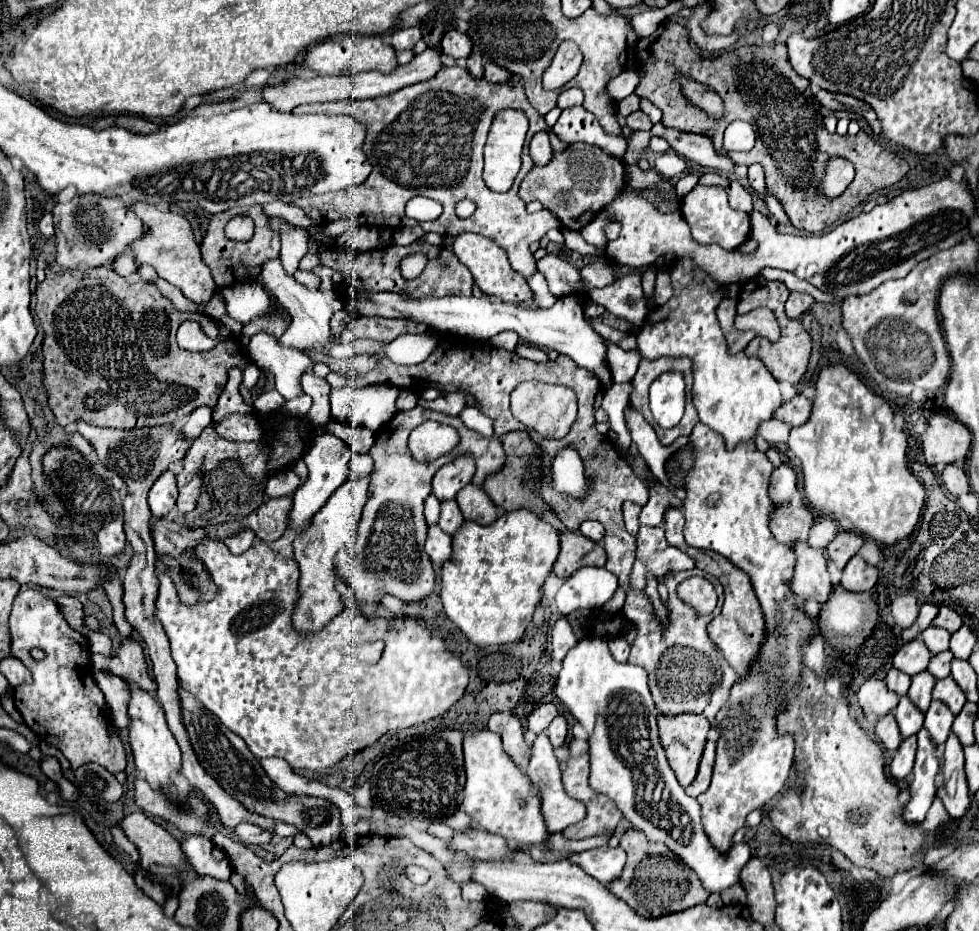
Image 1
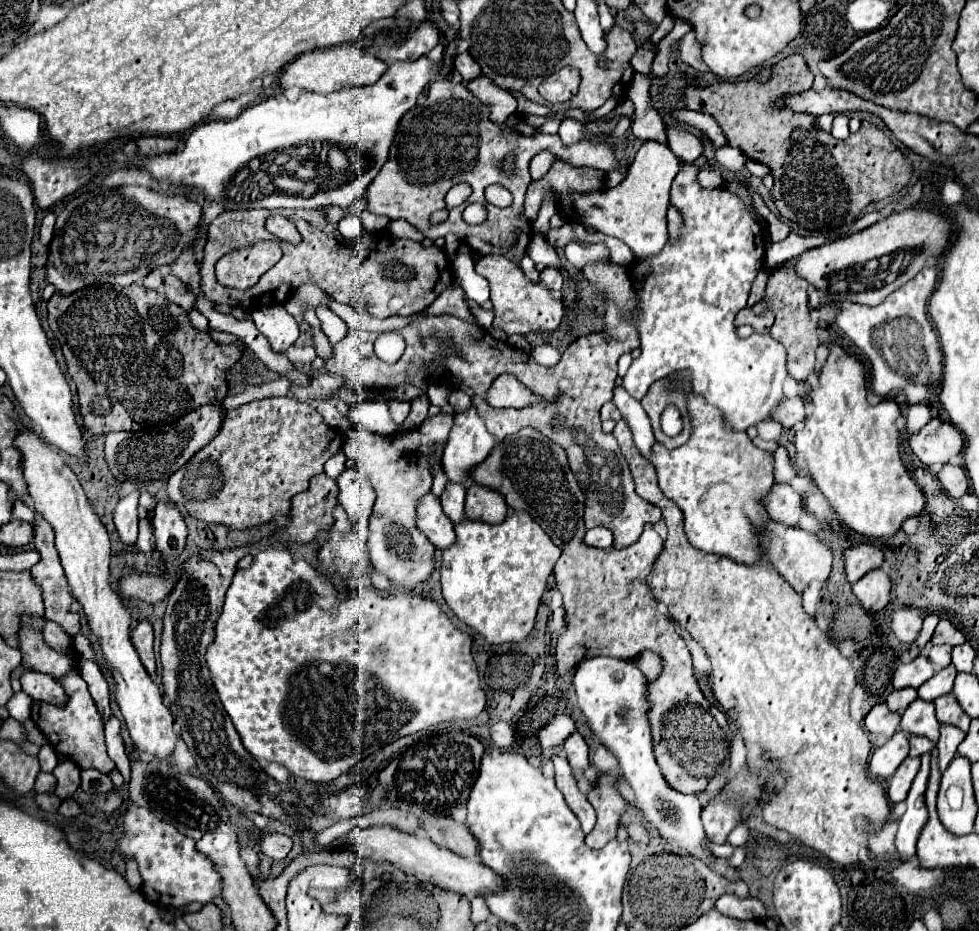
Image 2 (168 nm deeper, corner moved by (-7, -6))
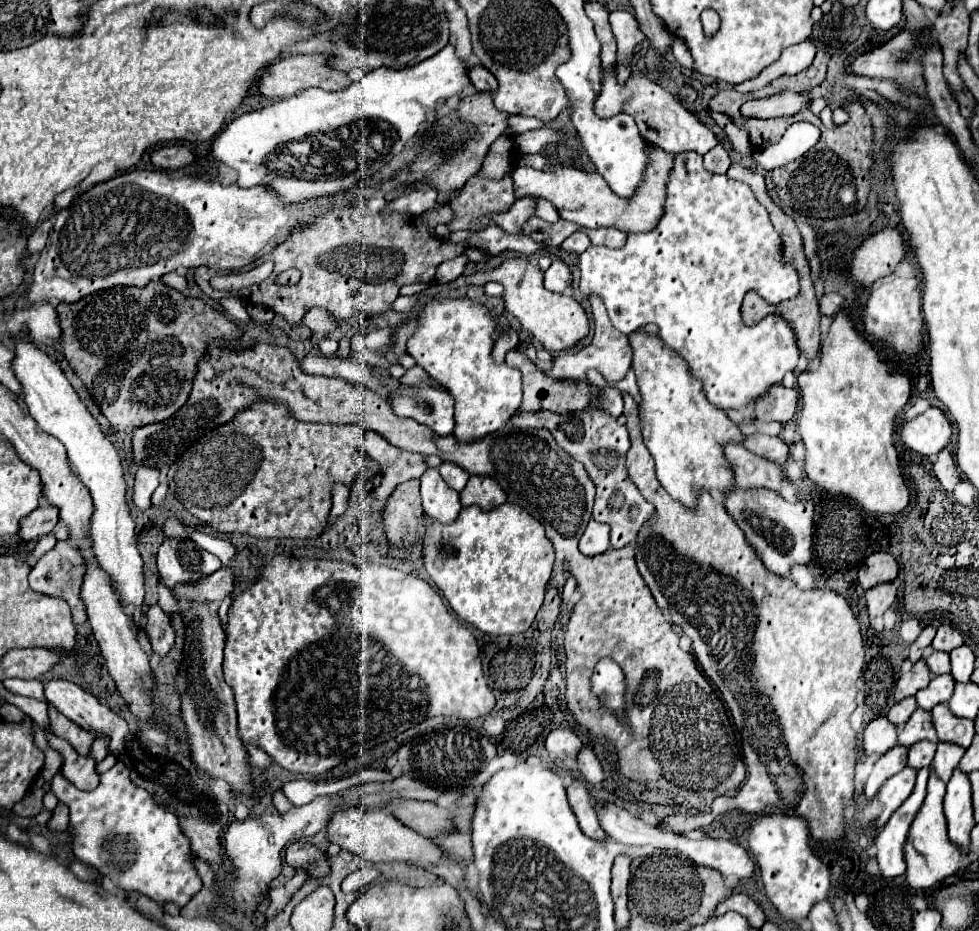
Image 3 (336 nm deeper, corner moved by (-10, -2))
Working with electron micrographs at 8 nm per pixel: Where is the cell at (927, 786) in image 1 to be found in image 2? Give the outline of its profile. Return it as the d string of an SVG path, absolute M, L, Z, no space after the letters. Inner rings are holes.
M931 751L921 755L921 769L911 785L911 791L905 799L907 811L899 819L899 829L895 837L895 847L901 855L901 859L909 859L915 853L917 839L927 823L927 807L925 807L925 789L929 783L929 771L931 771Z

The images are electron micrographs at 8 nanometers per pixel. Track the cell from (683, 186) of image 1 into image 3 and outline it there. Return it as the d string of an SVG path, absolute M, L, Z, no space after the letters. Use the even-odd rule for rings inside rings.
M716 145L714 149L710 149L706 155L704 155L704 167L712 173L726 173L728 167L730 167L730 157L728 153L724 151L724 147Z

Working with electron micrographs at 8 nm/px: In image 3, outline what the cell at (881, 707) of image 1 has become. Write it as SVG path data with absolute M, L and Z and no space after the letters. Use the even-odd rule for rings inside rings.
M880 717L868 723L868 727L864 729L864 741L862 741L862 749L866 757L884 755L894 745L896 745L896 727L892 727L888 719Z

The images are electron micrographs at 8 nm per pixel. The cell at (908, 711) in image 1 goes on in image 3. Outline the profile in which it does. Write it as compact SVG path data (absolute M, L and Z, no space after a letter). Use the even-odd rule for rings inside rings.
M932 741L916 743L916 747L908 749L908 767L912 767L912 769L928 767L934 759L934 753L936 753L936 743L932 743Z

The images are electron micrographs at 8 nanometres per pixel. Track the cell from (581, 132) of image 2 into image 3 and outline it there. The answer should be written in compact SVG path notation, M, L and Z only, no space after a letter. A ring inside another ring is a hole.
M542 127L542 129L534 129L534 131L526 131L526 133L518 135L514 145L520 153L540 153L544 145L556 143L560 139L562 139L562 135L558 131Z

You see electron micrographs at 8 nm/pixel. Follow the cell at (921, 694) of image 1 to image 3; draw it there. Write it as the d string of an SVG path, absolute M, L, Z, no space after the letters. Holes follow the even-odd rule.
M916 709L912 713L912 719L902 727L898 733L898 745L902 747L912 747L918 741L936 741L936 731L932 731L932 715L928 711Z

